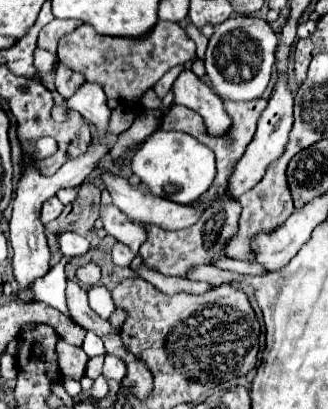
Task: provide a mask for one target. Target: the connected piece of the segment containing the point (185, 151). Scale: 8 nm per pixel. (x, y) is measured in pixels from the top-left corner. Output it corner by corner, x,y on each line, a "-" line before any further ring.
155,131
135,151
129,163
133,175
151,189
153,195
175,203
191,203
207,191
215,177
215,153
183,131

